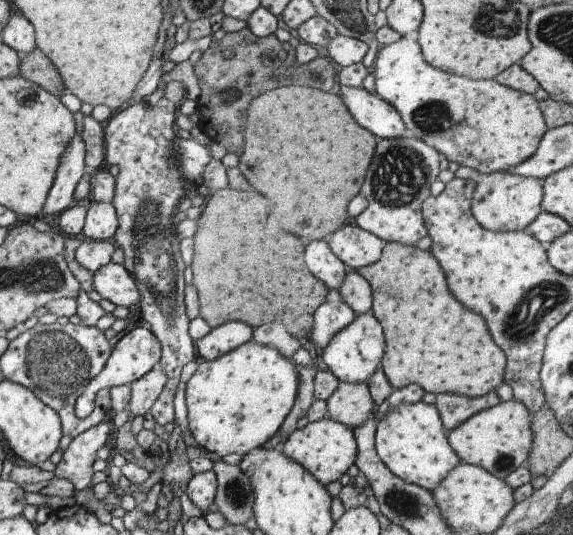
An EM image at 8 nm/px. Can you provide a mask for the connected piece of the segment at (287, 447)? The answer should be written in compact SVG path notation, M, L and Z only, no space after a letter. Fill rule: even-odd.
M328 416L316 421L309 421L301 428L295 429L283 443L283 452L307 469L324 485L340 480L341 476L354 464L358 448L351 427L330 419Z

